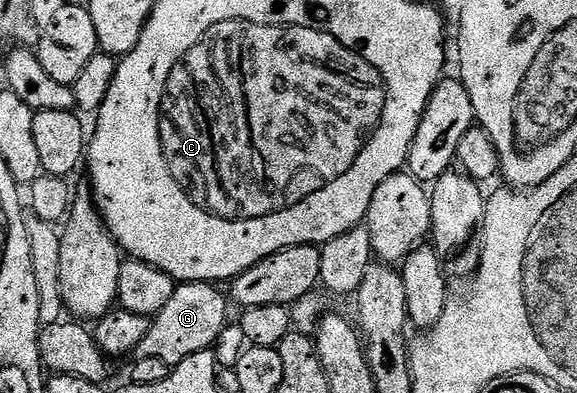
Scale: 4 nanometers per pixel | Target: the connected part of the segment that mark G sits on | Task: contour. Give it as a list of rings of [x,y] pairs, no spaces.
[[[181,283],[174,286],[171,301],[163,305],[158,315],[152,316],[149,331],[139,341],[135,355],[137,359],[159,357],[159,361],[176,365],[187,361],[200,351],[208,351],[213,342],[225,331],[225,318],[230,304],[221,296],[222,288],[211,283]]]

